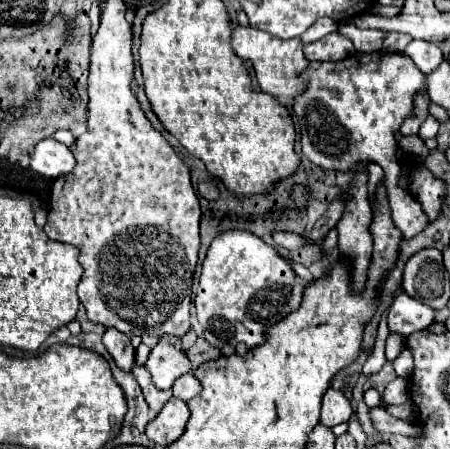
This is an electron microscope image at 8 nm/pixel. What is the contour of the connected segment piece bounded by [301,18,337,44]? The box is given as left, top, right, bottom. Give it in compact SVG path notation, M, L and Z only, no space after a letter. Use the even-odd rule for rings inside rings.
M323 18L323 20L317 20L317 22L301 36L301 40L303 40L305 44L309 44L309 42L313 42L313 40L319 40L319 38L331 34L333 30L337 30L337 22L333 22L331 18Z

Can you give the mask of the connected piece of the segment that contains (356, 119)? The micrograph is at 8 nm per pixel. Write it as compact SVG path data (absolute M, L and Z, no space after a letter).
M355 52L347 60L339 60L339 64L331 62L311 62L307 72L303 72L303 78L307 80L307 92L295 100L295 114L299 118L301 126L301 146L303 154L317 166L327 170L341 170L349 172L357 168L359 164L375 162L384 170L384 186L389 196L391 218L395 228L401 230L403 238L415 238L429 226L429 218L423 212L419 200L405 192L399 186L401 178L401 166L395 158L395 132L401 128L401 124L413 116L415 110L415 96L427 94L427 76L415 68L415 62L407 54L389 54L389 52L371 52L361 54Z

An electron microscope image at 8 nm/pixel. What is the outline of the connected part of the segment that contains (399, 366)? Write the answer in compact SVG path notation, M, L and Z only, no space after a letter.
M409 346L403 348L403 352L399 354L399 358L393 362L393 368L395 368L397 376L409 378L409 374L413 372L413 354L411 354L411 348Z

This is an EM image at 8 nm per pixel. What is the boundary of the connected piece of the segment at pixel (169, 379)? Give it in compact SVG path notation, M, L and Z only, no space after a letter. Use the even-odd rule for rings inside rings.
M159 340L157 346L151 348L145 368L149 370L153 384L159 390L169 390L177 376L187 374L191 370L191 362L185 352L177 350L173 344Z

